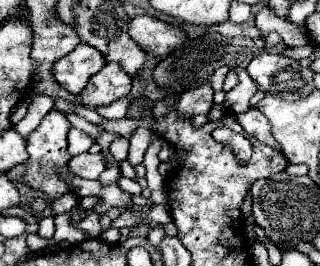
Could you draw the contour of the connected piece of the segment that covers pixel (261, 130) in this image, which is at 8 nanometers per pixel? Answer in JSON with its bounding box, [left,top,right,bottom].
[233,108,282,152]

